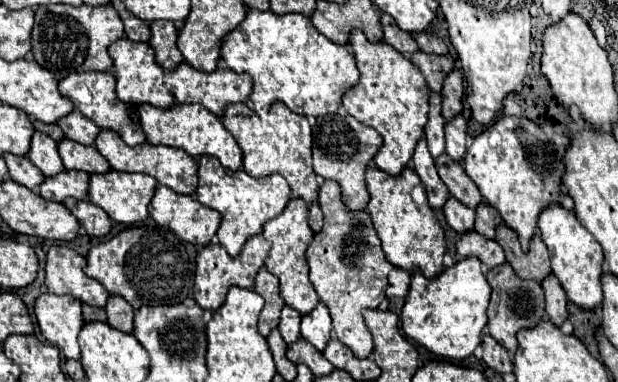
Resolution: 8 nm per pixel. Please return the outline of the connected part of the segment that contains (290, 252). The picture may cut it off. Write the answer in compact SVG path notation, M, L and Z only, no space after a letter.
M292 199L286 205L286 211L282 215L274 217L274 221L266 223L264 233L262 233L270 243L270 255L266 259L268 271L272 271L280 279L280 295L286 301L286 305L294 307L298 313L308 315L312 309L320 303L320 297L316 295L310 279L308 279L308 261L306 261L306 249L314 237L314 231L308 225L308 205L302 199Z

